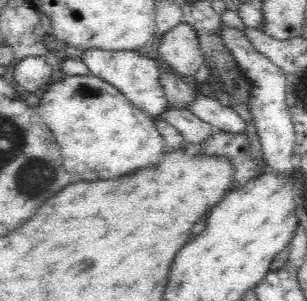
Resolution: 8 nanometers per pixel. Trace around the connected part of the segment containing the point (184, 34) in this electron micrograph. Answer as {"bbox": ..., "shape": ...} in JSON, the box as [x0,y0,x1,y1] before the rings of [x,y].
{"bbox":[158,21,205,76],"shape":[[[186,21],[177,23],[158,37],[162,61],[180,76],[193,76],[205,63],[196,30]]]}

